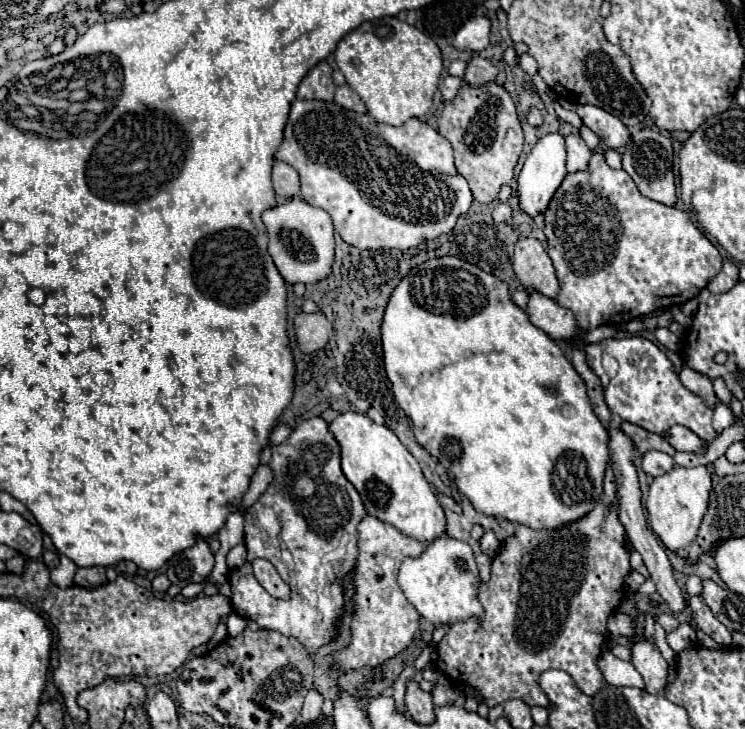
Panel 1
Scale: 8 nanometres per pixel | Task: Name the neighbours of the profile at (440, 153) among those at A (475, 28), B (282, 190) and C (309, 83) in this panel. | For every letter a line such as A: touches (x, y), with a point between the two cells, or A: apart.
A: apart
B: touches (294, 169)
C: touches (314, 99)

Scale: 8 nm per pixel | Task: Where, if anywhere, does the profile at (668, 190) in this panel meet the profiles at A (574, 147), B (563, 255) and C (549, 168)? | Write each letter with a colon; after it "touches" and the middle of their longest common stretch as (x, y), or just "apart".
A: apart
B: touches (642, 193)
C: apart

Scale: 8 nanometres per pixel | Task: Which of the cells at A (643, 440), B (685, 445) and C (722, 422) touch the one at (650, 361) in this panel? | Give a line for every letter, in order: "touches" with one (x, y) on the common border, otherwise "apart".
A: touches (643, 427)
B: touches (688, 429)
C: touches (712, 424)

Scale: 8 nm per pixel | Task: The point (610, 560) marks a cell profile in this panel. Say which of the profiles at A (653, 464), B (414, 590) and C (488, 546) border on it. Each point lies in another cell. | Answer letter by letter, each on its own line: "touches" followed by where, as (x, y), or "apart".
A: apart
B: touches (473, 615)
C: touches (499, 549)

